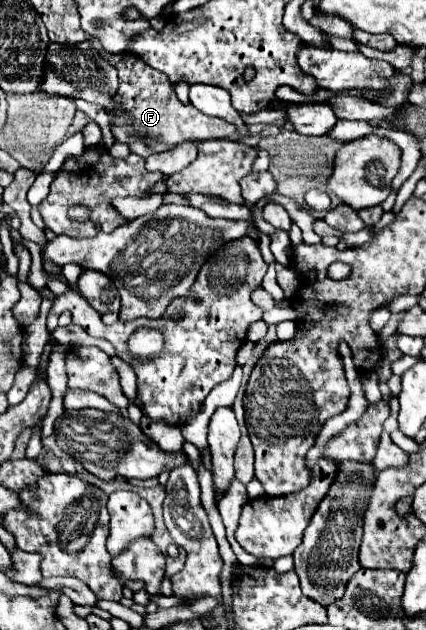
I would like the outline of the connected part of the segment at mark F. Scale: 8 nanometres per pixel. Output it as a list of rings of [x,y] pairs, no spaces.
[[[131,52],[125,54],[107,54],[107,60],[111,66],[119,72],[119,90],[113,96],[115,108],[111,110],[111,134],[115,142],[137,142],[143,140],[147,144],[165,144],[165,146],[177,146],[185,140],[209,140],[209,138],[233,138],[239,140],[241,134],[237,128],[217,116],[207,116],[199,112],[191,102],[183,104],[169,78],[161,74],[159,70],[145,64],[141,58],[135,58]]]

